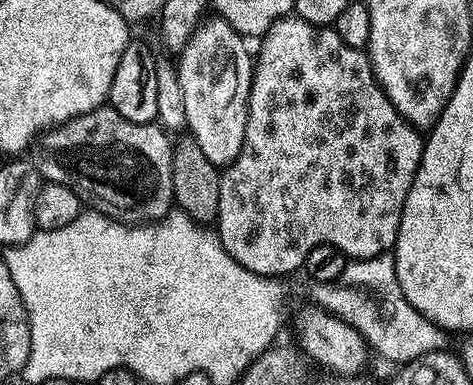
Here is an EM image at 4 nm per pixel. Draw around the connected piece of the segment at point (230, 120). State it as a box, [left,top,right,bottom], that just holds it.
[176,16,255,168]

